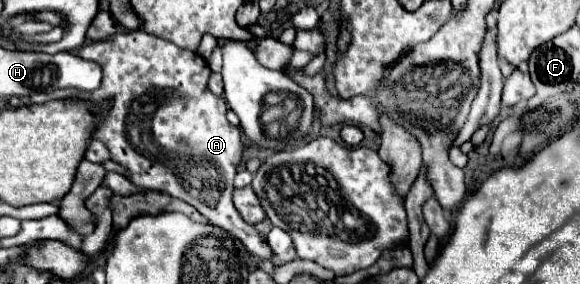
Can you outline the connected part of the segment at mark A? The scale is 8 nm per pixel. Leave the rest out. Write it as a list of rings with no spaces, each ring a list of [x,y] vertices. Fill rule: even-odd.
[[[143,30],[135,32],[119,32],[111,40],[89,42],[77,50],[77,56],[83,60],[97,62],[103,70],[101,86],[93,92],[81,92],[75,88],[53,90],[53,92],[39,92],[31,96],[31,102],[41,104],[47,100],[65,100],[65,98],[81,98],[91,100],[95,104],[103,100],[113,100],[113,108],[105,112],[99,128],[95,130],[93,138],[101,140],[111,150],[111,160],[125,166],[131,176],[129,180],[141,188],[159,190],[191,204],[201,216],[205,216],[211,224],[229,230],[235,238],[255,256],[271,260],[271,248],[267,248],[265,236],[261,236],[251,224],[243,222],[239,212],[233,206],[231,192],[233,192],[233,178],[237,166],[241,162],[243,142],[241,132],[237,126],[231,126],[225,118],[227,104],[223,98],[215,96],[207,88],[207,78],[211,74],[207,62],[191,50],[183,50],[171,42],[165,42],[153,34]]]

